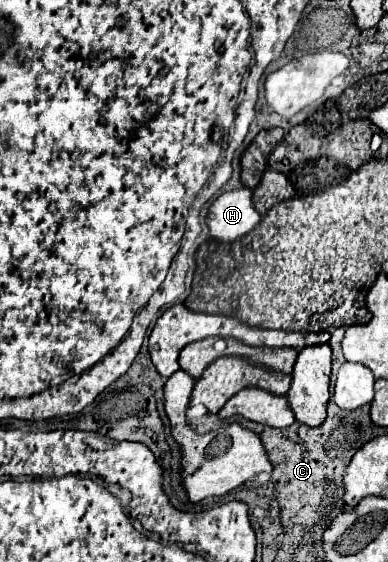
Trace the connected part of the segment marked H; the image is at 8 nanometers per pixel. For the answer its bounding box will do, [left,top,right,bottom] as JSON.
[206,188,260,242]

